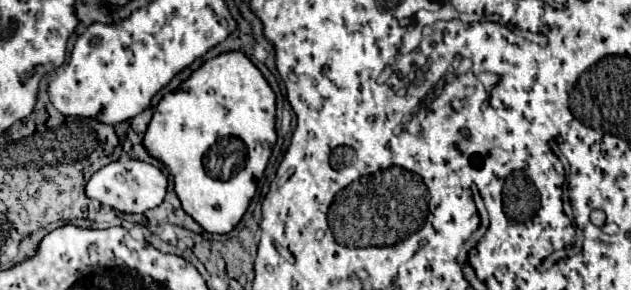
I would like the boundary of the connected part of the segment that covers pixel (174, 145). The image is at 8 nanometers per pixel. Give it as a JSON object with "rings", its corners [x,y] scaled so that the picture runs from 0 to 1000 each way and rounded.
{"rings":[[[357,179],[328,207],[277,317],[261,324],[246,372],[236,455],[230,462],[230,510],[236,531],[271,586],[290,724],[306,745],[322,793],[338,807],[366,800],[385,752],[398,683],[404,676],[407,621],[420,593],[436,490],[436,317],[385,179]]]}

